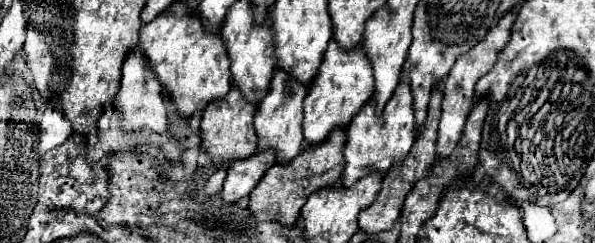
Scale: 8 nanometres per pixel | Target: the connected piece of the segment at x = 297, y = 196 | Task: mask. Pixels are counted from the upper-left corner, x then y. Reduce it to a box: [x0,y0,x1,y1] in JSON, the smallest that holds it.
[249,129,345,227]

